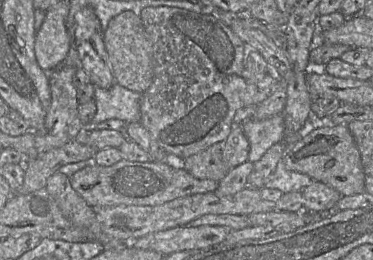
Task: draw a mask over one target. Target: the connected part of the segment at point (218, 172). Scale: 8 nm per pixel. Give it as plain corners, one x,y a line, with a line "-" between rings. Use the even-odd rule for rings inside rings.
223,143
213,144
209,148
189,156
183,168
198,179
221,181
230,170
223,161

